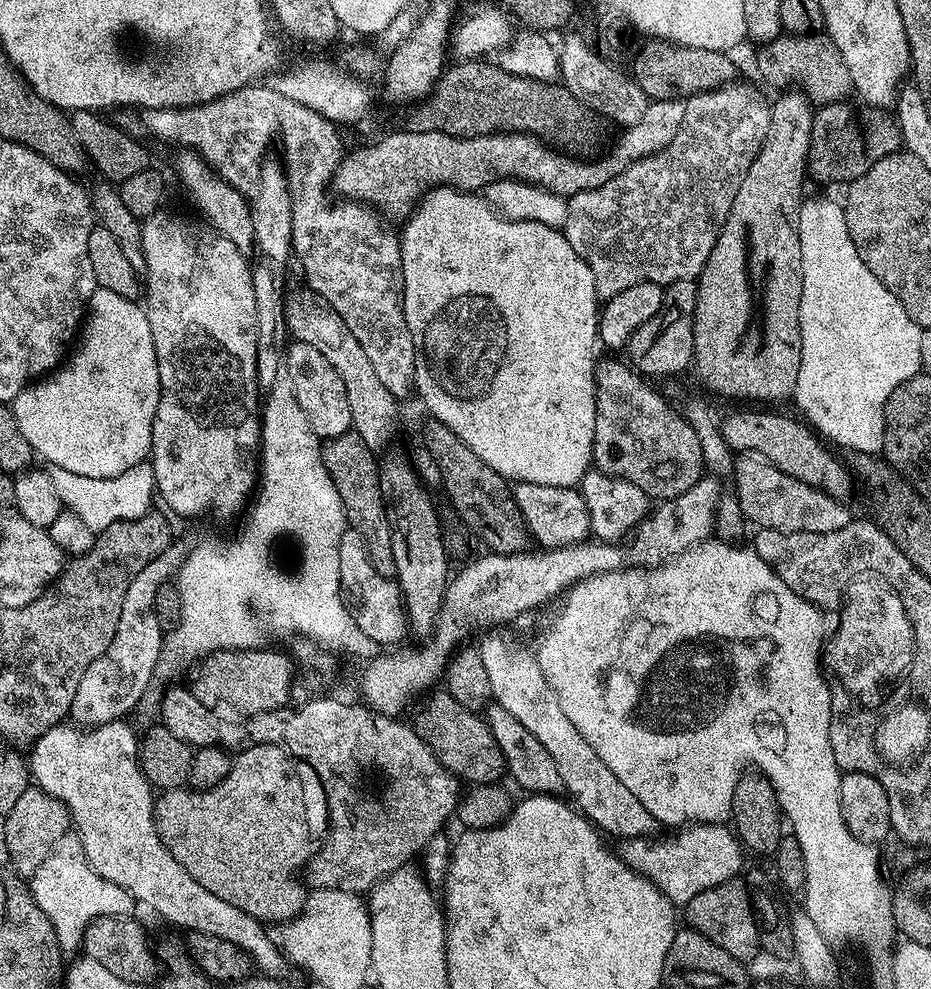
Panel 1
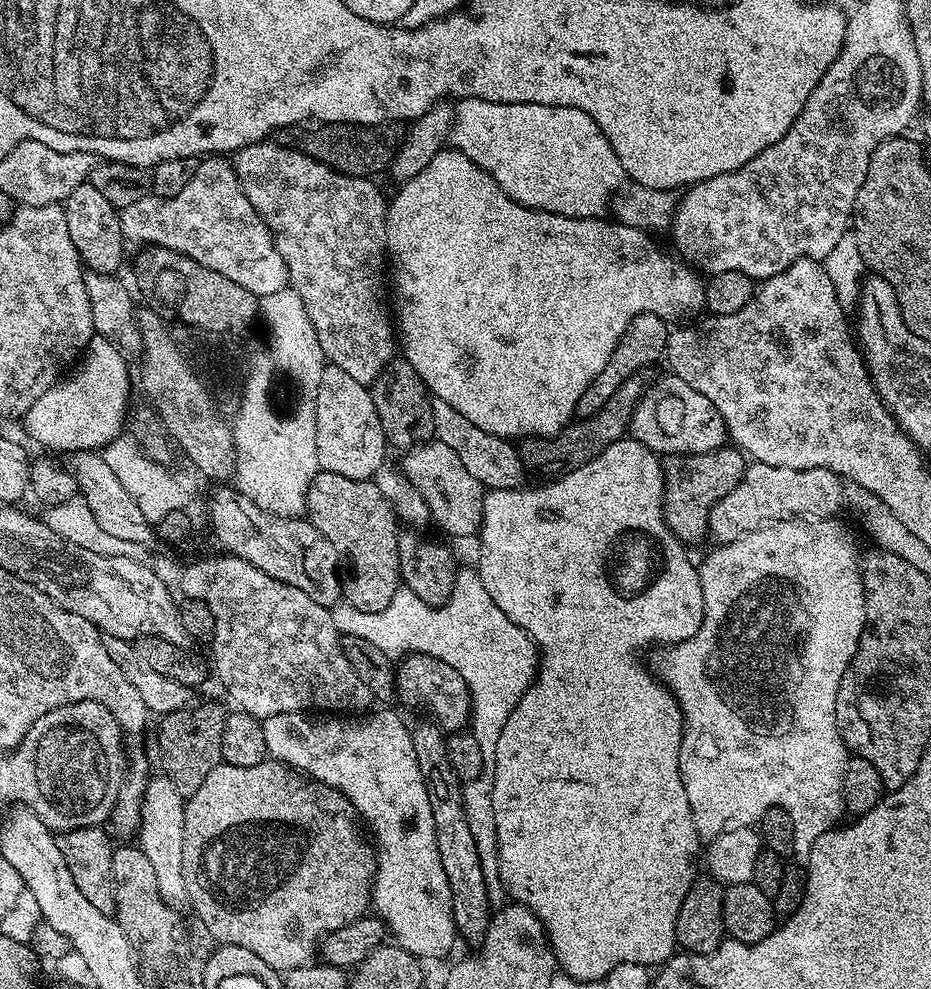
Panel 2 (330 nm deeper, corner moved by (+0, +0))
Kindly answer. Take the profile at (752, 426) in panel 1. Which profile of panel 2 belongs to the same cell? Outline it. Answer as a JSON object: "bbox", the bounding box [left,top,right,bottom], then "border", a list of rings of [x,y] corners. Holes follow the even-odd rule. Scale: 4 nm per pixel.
{"bbox":[630,374,729,458],"border":[[[665,374],[657,384],[649,383],[645,387],[632,415],[630,436],[664,458],[706,454],[729,443],[726,422],[714,408],[714,402],[671,374]]]}

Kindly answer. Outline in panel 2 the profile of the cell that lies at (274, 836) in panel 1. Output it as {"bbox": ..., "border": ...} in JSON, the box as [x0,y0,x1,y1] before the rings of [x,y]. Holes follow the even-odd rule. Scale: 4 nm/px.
{"bbox":[182,758,376,973],"border":[[[271,758],[258,766],[230,766],[221,762],[210,770],[210,775],[202,781],[202,786],[187,797],[184,805],[184,837],[182,838],[182,874],[184,875],[184,891],[187,899],[192,899],[192,908],[204,928],[220,944],[242,946],[242,950],[250,950],[250,954],[258,954],[266,966],[278,973],[289,972],[291,968],[300,968],[309,963],[317,955],[318,945],[325,936],[334,930],[345,928],[350,922],[360,919],[369,911],[372,899],[372,880],[376,877],[376,849],[371,843],[364,841],[360,833],[358,813],[352,803],[337,788],[326,786],[320,780],[297,772],[295,768]]]}

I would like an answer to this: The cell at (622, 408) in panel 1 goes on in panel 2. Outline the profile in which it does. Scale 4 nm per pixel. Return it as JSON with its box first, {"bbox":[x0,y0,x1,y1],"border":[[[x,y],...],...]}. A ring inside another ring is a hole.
{"bbox":[663,446,745,546],"border":[[[725,446],[693,456],[670,456],[663,461],[664,470],[664,520],[671,535],[685,545],[693,546],[708,536],[710,510],[738,482],[744,479],[745,453],[735,446]]]}

